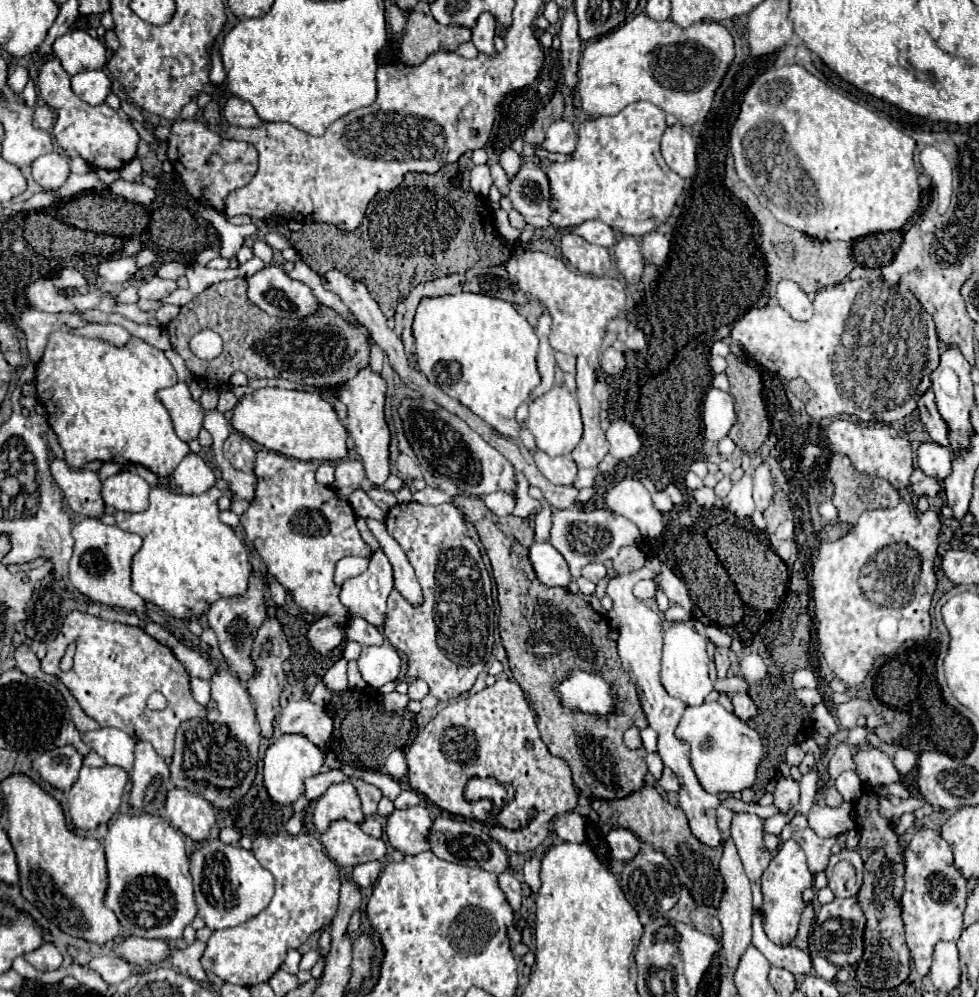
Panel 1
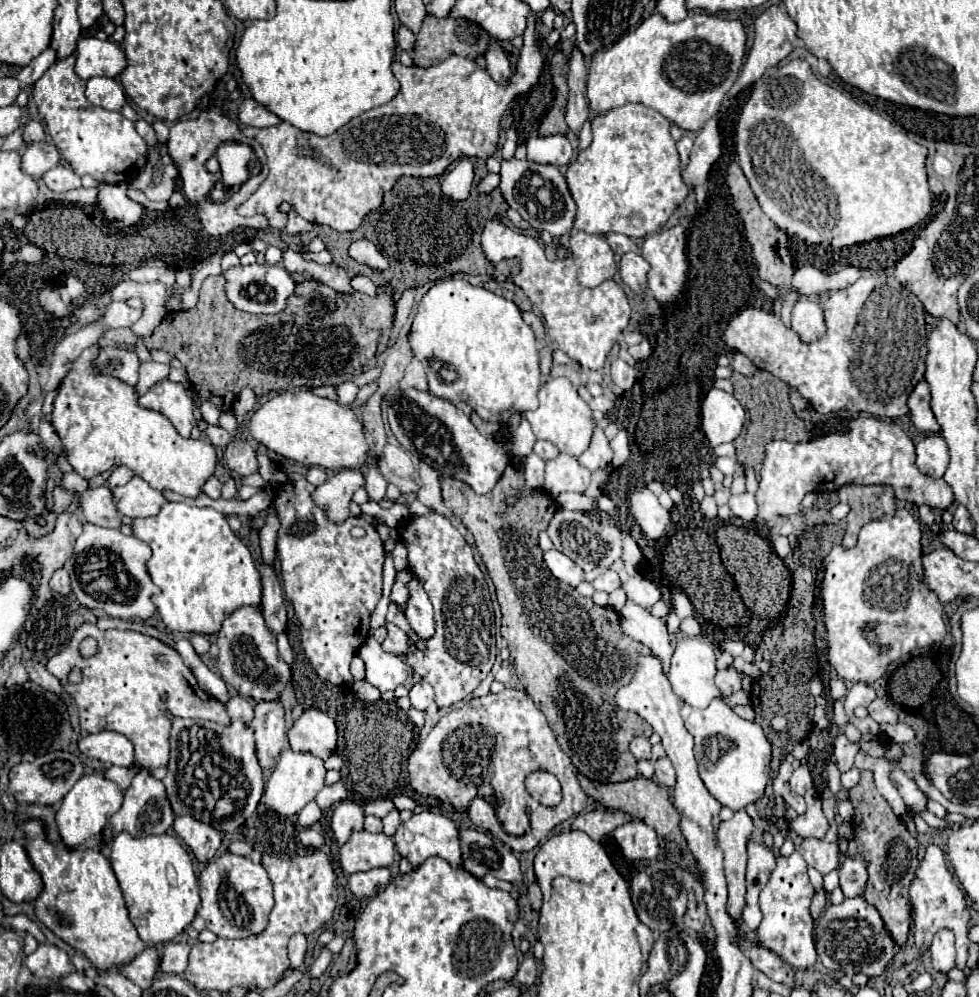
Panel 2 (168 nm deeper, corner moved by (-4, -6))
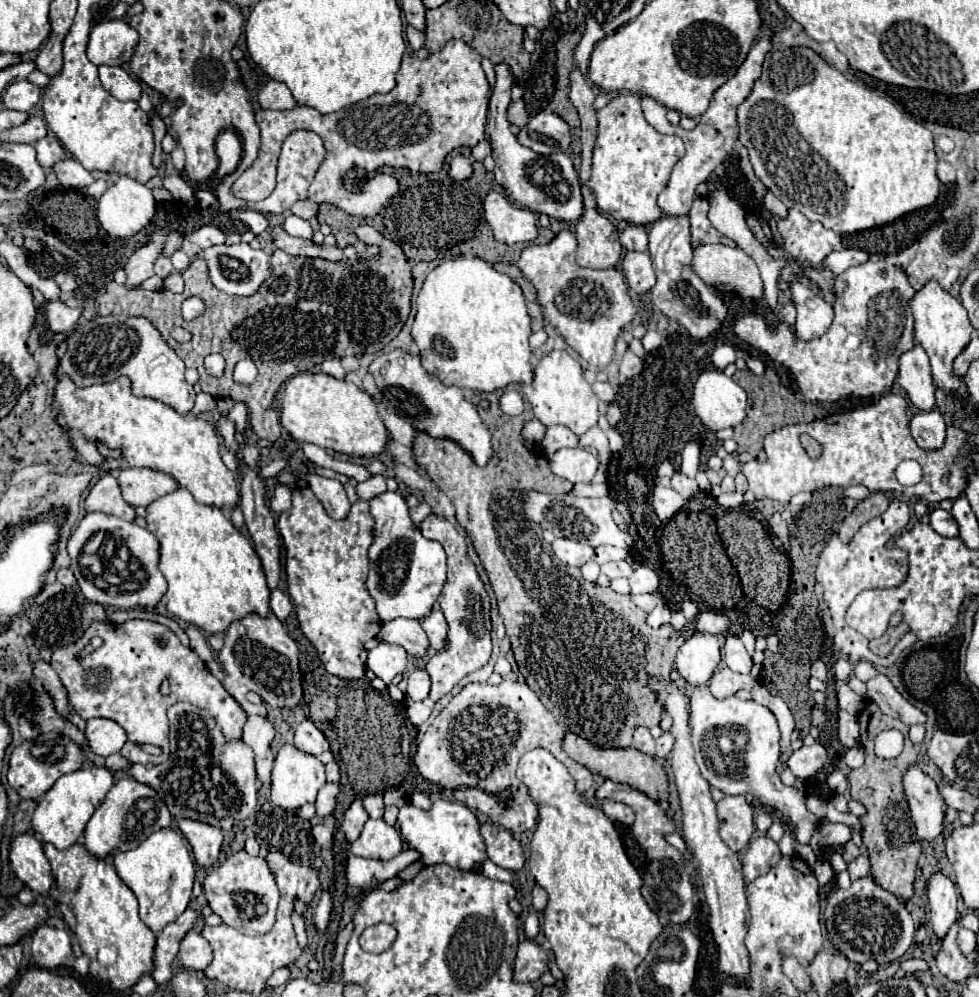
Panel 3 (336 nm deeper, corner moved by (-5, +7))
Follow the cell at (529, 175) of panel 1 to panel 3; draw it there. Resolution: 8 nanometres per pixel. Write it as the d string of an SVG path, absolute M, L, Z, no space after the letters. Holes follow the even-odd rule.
M505 62L495 64L495 88L491 94L489 102L489 142L493 148L493 158L495 158L495 182L505 188L507 198L521 206L529 208L539 214L547 214L555 220L563 222L575 222L583 214L583 196L581 196L581 186L579 178L573 172L573 162L567 154L549 154L549 156L539 156L527 146L519 144L519 140L511 134L509 122L507 122L507 108L511 104L511 88L515 84L511 66Z

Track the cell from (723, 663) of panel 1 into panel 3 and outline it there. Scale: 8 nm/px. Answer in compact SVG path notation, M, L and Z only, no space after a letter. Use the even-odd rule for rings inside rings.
M717 668L713 672L713 678L709 680L709 688L711 694L715 698L727 698L733 696L737 690L751 690L753 688L753 678L751 676L739 676L735 672L731 672L729 668Z

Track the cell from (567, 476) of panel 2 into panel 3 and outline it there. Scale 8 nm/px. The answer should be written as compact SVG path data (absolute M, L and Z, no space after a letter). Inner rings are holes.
M561 448L549 458L551 472L577 484L577 482L591 482L599 462L597 458L587 452L585 448Z

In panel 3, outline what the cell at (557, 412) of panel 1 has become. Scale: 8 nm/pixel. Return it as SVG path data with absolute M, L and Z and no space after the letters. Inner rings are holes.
M565 350L549 352L535 368L533 384L523 386L523 394L527 396L533 414L545 426L563 424L571 428L577 436L585 434L591 426L597 424L597 396L591 386L583 378L583 370L577 360L573 360Z

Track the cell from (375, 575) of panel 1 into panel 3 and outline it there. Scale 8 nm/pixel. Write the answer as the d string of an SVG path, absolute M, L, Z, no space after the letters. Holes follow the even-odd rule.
M393 620L385 622L377 634L379 642L391 642L403 646L411 656L425 656L429 650L429 640L419 620Z

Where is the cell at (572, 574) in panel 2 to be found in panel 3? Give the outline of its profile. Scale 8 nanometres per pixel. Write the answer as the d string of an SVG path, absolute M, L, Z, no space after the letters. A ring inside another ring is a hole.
M555 538L553 542L553 552L557 558L569 566L583 566L587 560L593 556L593 548L585 546L581 542L573 542L569 538Z

